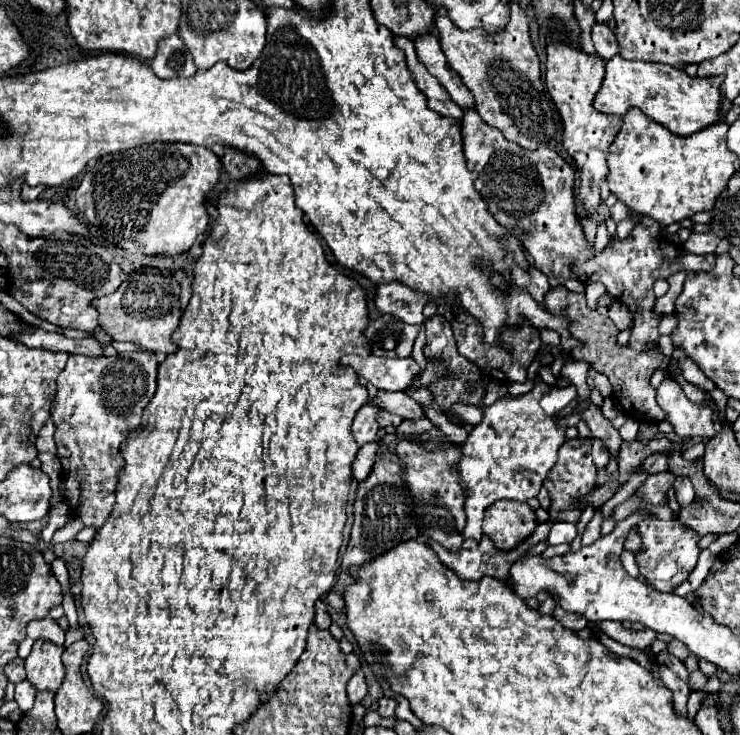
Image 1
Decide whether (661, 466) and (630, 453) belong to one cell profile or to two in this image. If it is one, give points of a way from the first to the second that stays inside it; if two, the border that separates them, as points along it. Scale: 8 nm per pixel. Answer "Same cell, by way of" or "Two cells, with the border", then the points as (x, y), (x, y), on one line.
Two cells, with the border (638, 470), (640, 465), (651, 454), (659, 453), (664, 450), (669, 450)

